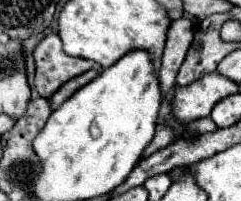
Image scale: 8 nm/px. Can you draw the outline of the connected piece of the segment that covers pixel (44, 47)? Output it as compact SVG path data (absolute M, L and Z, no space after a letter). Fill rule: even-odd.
M51 33L39 41L39 45L33 51L35 57L35 87L41 97L51 97L63 83L69 79L89 71L89 69L99 69L101 67L93 61L81 59L81 57L69 57L63 47L61 39L57 33Z

